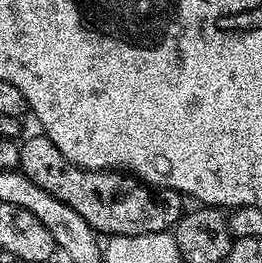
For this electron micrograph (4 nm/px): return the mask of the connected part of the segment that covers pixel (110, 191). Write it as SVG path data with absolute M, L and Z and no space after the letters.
M36 132L32 138L24 137L19 147L19 170L37 188L45 188L49 196L57 196L61 204L69 204L85 224L89 224L100 236L145 236L153 232L168 232L185 213L184 199L176 190L160 189L158 193L150 185L124 176L118 170L86 170L71 162L49 140L46 134Z

